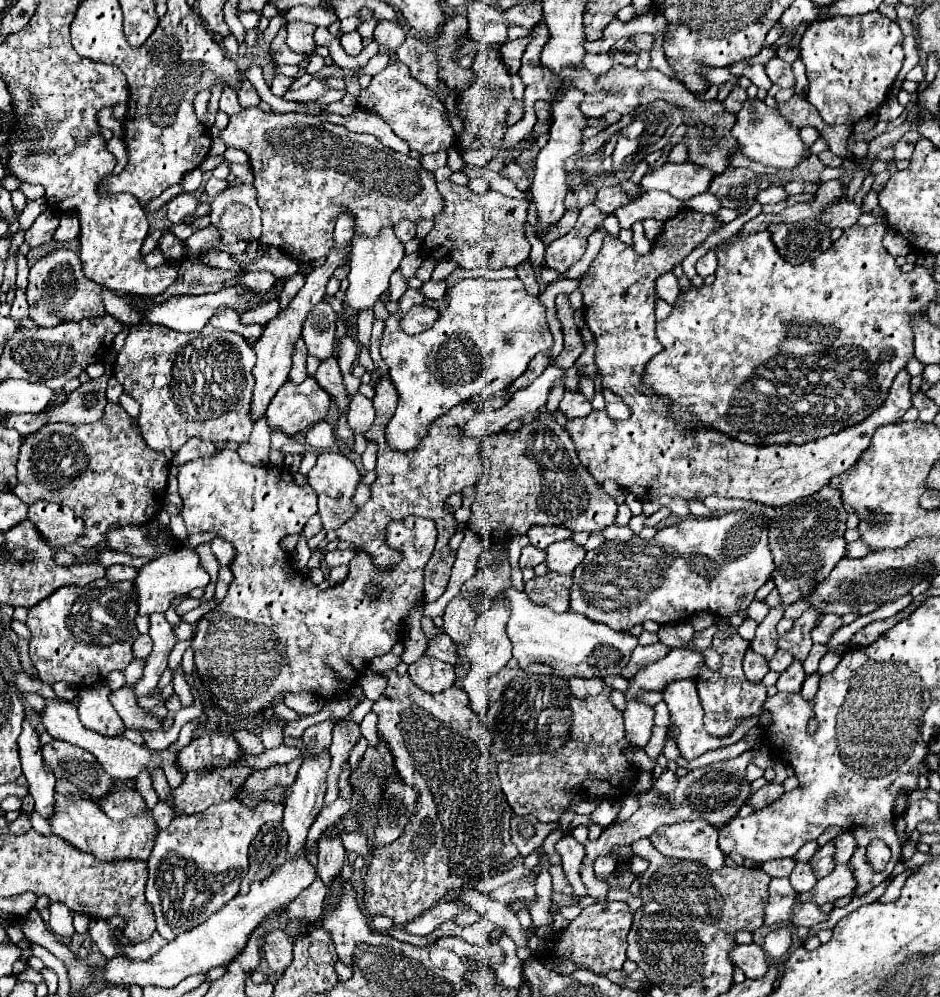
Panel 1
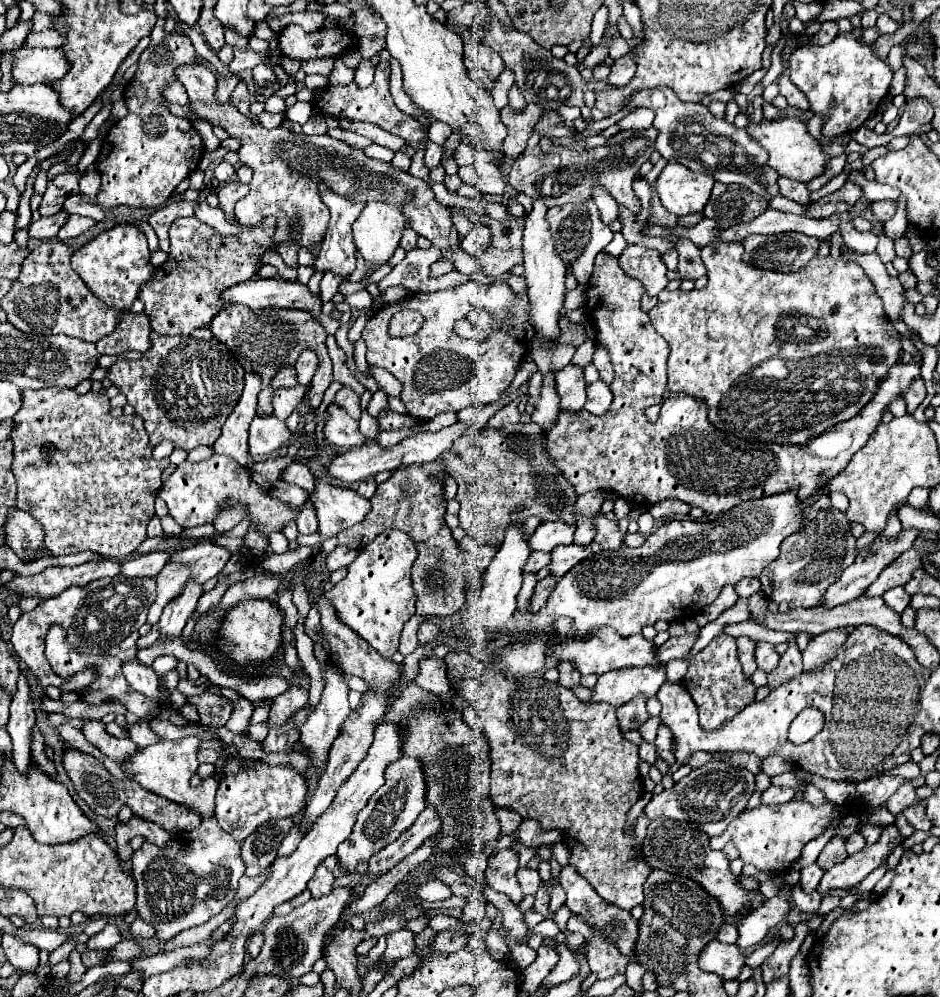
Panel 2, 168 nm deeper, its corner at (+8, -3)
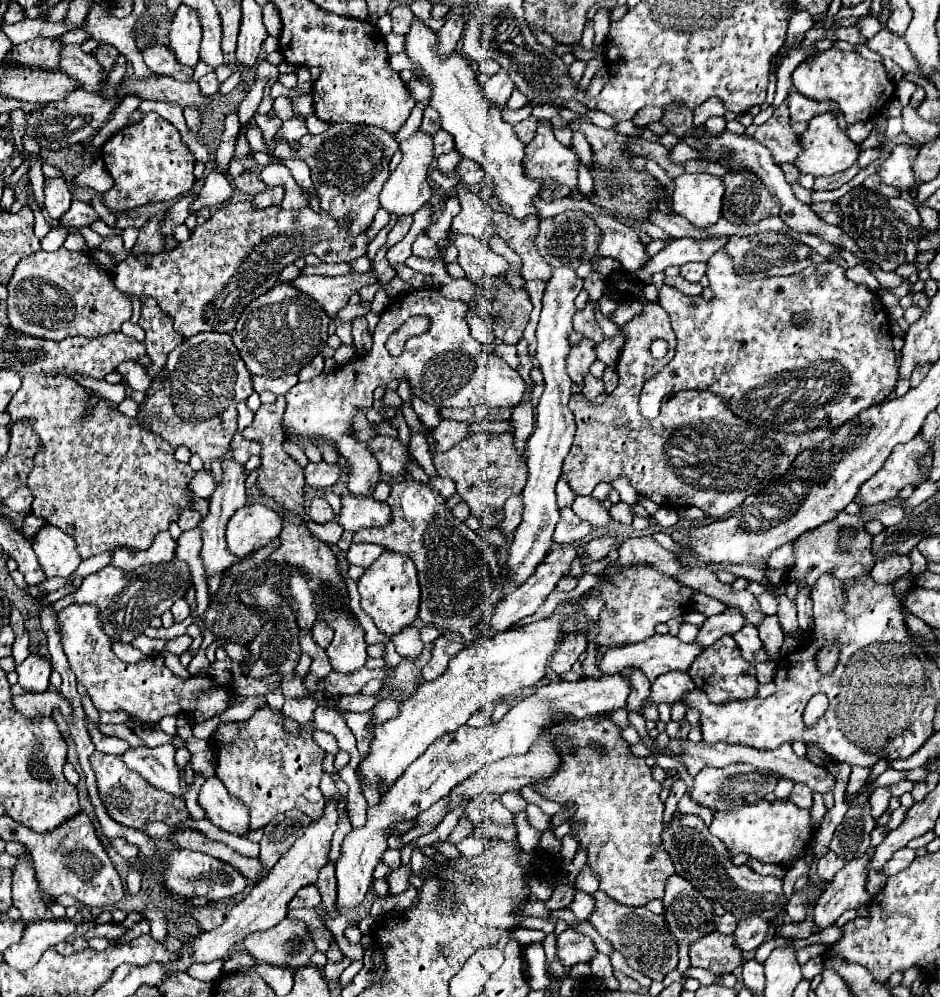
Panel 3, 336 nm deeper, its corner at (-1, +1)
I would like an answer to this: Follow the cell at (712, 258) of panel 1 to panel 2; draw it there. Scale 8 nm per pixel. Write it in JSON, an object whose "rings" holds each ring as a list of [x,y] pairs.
{"rings":[[[681,238],[675,248],[679,252],[677,272],[681,280],[697,280],[705,276],[705,264],[701,260],[701,250],[689,238]]]}

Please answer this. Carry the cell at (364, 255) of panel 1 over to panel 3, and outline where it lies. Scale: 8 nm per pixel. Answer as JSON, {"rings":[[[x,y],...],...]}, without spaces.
{"rings":[[[418,130],[410,140],[400,144],[400,150],[402,150],[402,162],[390,174],[390,178],[386,180],[386,184],[380,192],[380,206],[390,216],[396,216],[396,220],[402,220],[404,216],[414,216],[430,200],[428,166],[434,158],[434,144],[432,144],[432,138],[428,134]]]}

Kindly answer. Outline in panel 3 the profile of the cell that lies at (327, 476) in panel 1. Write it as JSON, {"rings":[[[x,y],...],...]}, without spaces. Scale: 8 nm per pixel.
{"rings":[[[342,496],[340,514],[334,518],[344,530],[356,532],[366,526],[384,526],[390,520],[390,506],[374,498]]]}

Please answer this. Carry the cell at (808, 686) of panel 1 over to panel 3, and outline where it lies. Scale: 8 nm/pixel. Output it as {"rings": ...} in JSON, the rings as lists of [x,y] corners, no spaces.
{"rings":[[[894,556],[882,562],[876,562],[870,576],[876,584],[888,584],[898,580],[902,574],[906,574],[910,570],[910,560],[906,556]]]}

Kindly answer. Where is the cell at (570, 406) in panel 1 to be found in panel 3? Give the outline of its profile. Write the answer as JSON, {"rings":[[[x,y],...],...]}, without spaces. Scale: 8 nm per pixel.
{"rings":[[[582,340],[578,346],[572,346],[572,352],[568,354],[568,376],[572,378],[574,384],[582,386],[584,376],[590,370],[590,364],[596,360],[594,354],[594,342],[592,340]]]}

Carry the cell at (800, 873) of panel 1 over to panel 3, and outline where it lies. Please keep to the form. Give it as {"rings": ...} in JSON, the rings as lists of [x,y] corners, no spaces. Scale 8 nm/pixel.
{"rings":[[[828,852],[828,854],[824,854],[820,860],[818,860],[818,876],[820,878],[824,878],[826,882],[830,882],[832,880],[832,876],[840,870],[840,868],[844,868],[844,860],[842,858],[838,858],[834,852]]]}

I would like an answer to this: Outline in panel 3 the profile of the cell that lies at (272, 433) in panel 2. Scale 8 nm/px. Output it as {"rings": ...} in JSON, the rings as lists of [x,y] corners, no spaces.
{"rings":[[[236,432],[234,440],[232,440],[232,456],[236,462],[240,464],[246,464],[246,460],[252,456],[252,454],[260,454],[260,442],[256,440],[246,440],[242,438],[240,432]]]}

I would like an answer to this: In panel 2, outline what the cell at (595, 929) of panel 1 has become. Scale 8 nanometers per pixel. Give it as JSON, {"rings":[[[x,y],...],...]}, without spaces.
{"rings":[[[595,934],[591,942],[587,942],[587,962],[591,972],[595,972],[599,980],[611,978],[615,974],[625,974],[627,968],[627,958],[621,956],[619,950],[599,934]]]}

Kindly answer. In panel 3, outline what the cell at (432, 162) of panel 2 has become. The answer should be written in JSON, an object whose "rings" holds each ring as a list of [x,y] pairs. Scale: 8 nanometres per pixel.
{"rings":[[[438,130],[436,136],[434,136],[434,156],[442,156],[442,154],[448,154],[454,150],[454,144],[452,144],[452,136],[448,136],[448,132],[444,130]]]}

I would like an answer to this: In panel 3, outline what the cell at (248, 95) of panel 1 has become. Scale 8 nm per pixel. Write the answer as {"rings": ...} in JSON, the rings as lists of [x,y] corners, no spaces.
{"rings":[[[214,72],[202,76],[202,78],[198,80],[198,84],[200,84],[200,90],[202,90],[204,94],[216,94],[216,92],[220,90],[220,80],[216,78]]]}

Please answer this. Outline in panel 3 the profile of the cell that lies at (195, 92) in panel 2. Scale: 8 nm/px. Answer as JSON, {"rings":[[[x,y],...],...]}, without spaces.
{"rings":[[[150,46],[142,50],[146,66],[156,74],[168,74],[174,80],[192,80],[194,70],[186,64],[176,62],[176,56],[172,56],[172,50],[166,46]]]}

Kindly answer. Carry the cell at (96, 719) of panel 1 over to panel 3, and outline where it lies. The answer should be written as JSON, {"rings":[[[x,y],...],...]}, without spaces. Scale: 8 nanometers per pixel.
{"rings":[[[162,744],[156,748],[138,746],[138,748],[128,748],[122,754],[122,760],[130,770],[138,772],[148,784],[174,796],[182,796],[180,774],[174,762],[174,752],[176,748],[172,744]]]}

